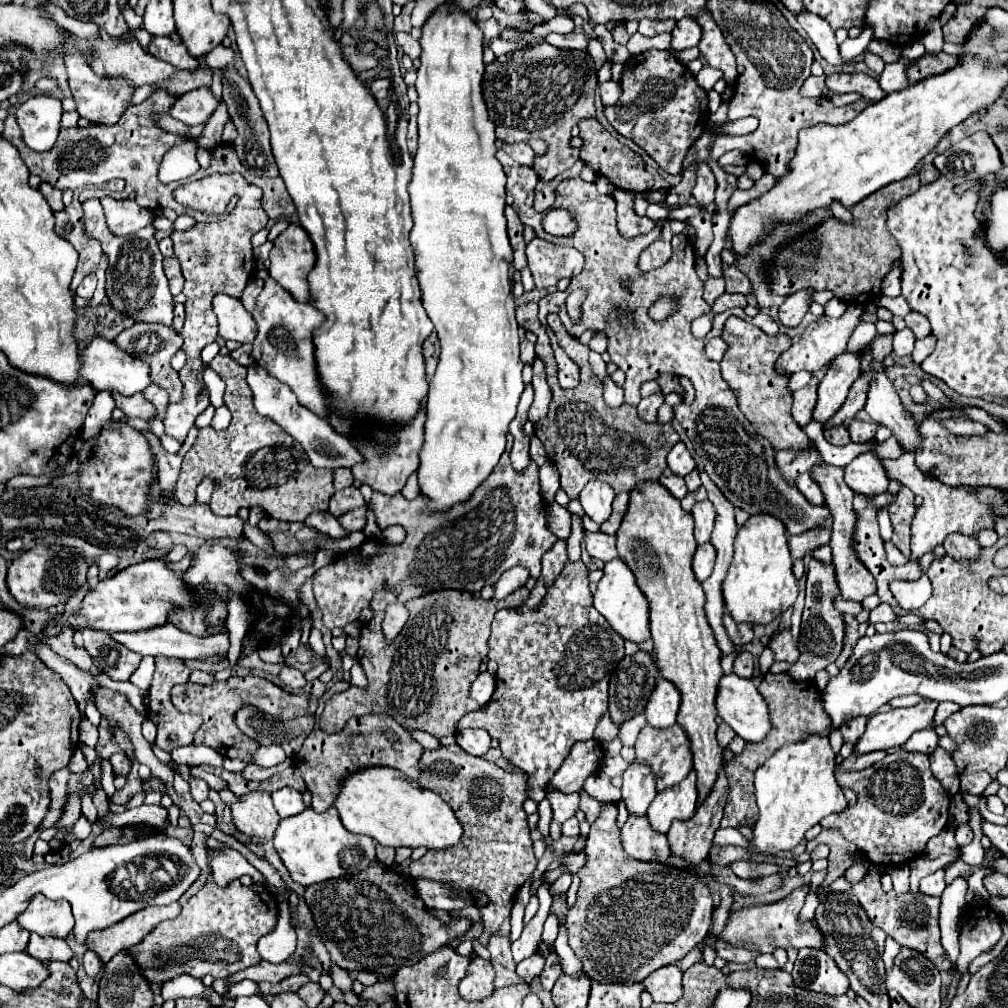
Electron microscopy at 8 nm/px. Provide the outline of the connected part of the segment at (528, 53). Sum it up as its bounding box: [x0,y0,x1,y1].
[482,42,596,180]

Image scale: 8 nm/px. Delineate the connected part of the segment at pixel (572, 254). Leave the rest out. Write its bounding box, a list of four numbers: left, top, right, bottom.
[526,238,584,288]

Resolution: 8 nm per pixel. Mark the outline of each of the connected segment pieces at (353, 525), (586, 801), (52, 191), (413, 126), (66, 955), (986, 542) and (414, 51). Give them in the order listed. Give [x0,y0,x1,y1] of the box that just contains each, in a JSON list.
[[338,506,368,532],[580,790,600,824],[40,184,64,212],[407,116,418,155],[28,934,72,962],[976,529,999,547],[396,32,420,60]]

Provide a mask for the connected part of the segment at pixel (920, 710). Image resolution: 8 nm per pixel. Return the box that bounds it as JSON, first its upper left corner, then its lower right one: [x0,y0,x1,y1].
[852,700,936,754]

